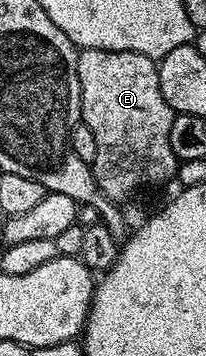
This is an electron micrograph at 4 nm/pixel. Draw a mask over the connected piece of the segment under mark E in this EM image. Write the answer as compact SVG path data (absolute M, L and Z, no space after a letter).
M80 50L78 53L80 117L94 132L98 152L91 168L96 183L109 200L124 204L131 194L147 186L172 182L178 165L170 148L170 124L174 112L162 96L157 63L138 52Z

